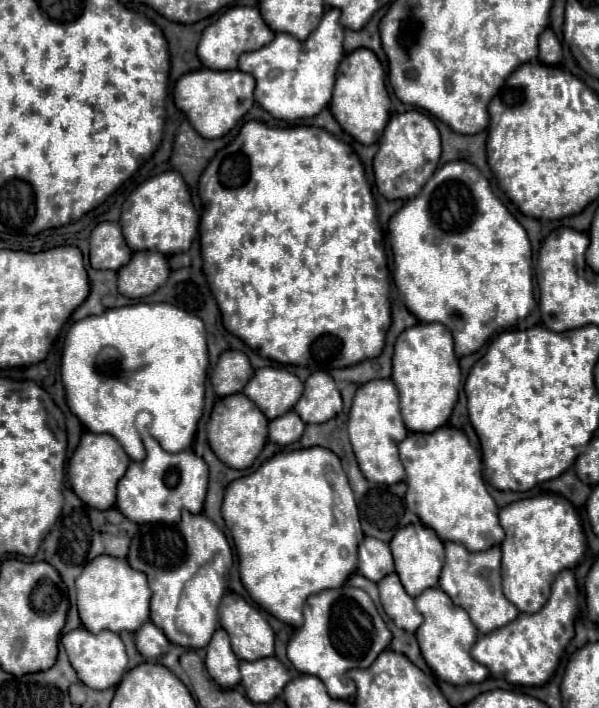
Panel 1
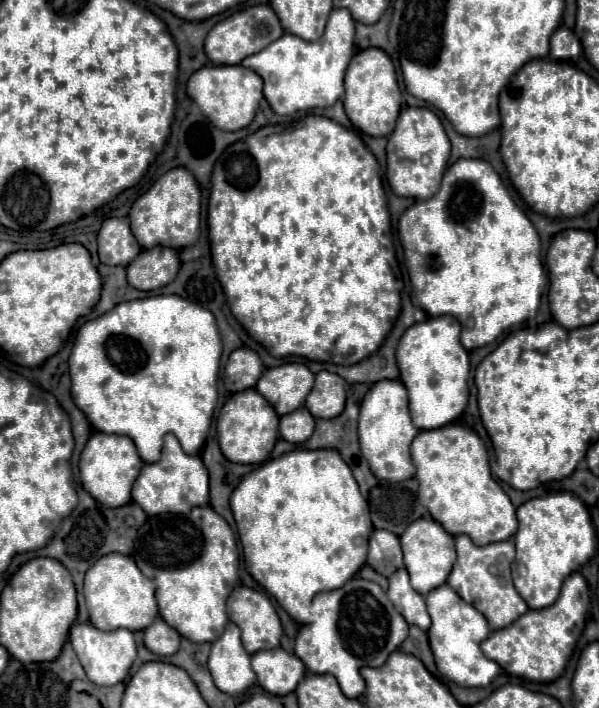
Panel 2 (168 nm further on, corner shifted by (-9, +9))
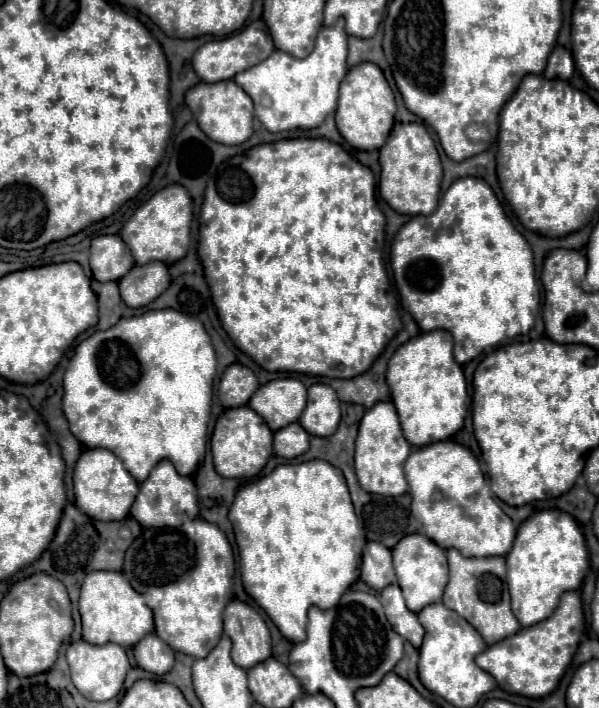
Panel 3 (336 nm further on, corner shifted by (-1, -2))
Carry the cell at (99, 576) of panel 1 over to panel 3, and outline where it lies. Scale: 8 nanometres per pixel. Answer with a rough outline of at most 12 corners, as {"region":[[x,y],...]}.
{"region":[[90,572],[80,590],[82,636],[134,646],[152,610],[122,572]]}

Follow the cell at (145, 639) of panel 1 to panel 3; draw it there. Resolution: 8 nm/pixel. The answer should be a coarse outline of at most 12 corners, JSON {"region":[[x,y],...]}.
{"region":[[156,634],[136,644],[142,670],[158,676],[174,666],[174,650]]}

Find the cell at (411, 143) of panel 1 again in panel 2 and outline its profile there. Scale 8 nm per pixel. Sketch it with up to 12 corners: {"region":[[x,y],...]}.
{"region":[[404,107],[388,137],[400,197],[436,193],[450,157],[434,111]]}

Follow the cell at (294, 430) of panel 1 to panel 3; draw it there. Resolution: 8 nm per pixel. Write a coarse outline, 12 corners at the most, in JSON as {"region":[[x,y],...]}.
{"region":[[292,422],[274,434],[282,458],[304,454],[310,436]]}

